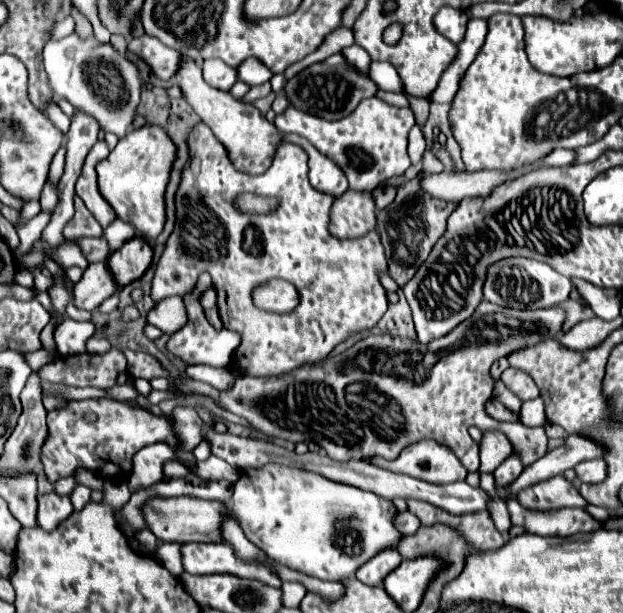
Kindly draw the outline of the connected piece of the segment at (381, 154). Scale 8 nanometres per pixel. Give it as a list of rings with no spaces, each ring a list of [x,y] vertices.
[[[377,97],[361,101],[351,115],[337,121],[325,121],[291,105],[283,115],[275,117],[275,127],[281,133],[301,135],[321,155],[333,159],[343,169],[345,177],[349,179],[349,189],[353,191],[373,191],[379,183],[387,181],[389,177],[403,175],[411,167],[407,155],[407,135],[413,125],[415,117],[409,107],[391,107]]]

